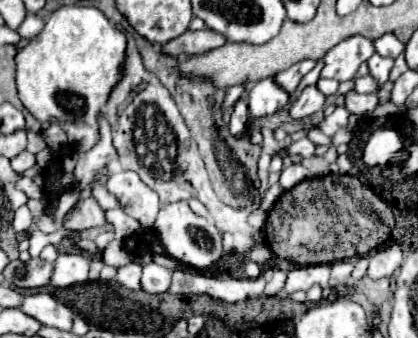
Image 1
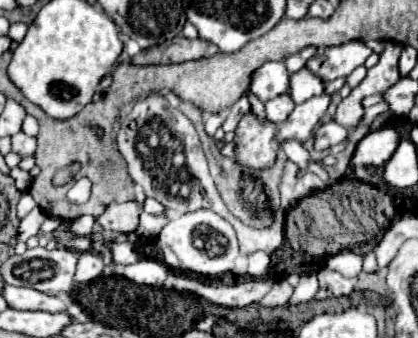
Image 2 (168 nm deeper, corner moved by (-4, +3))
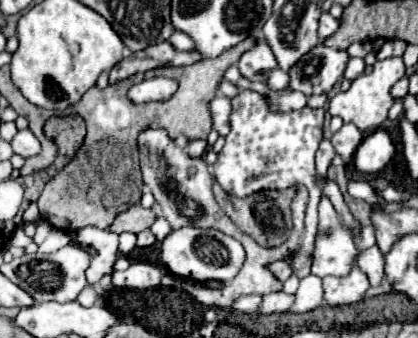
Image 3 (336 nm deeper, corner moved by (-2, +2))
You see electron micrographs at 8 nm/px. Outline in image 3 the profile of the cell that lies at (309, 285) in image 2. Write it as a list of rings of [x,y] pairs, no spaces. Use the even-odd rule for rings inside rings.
[[[274,292],[274,294],[264,294],[262,296],[262,304],[258,308],[258,312],[262,314],[272,314],[272,312],[284,312],[292,306],[294,296],[288,296],[284,292]]]

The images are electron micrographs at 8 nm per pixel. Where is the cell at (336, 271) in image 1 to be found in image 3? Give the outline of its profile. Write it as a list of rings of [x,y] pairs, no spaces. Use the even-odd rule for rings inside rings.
[[[328,198],[320,202],[320,224],[316,234],[316,250],[312,274],[318,278],[324,276],[344,276],[354,266],[356,244],[350,232],[344,228],[334,206],[328,204]]]

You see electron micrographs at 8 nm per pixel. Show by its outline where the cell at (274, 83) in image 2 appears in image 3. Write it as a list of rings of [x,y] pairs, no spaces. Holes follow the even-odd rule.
[[[260,36],[256,38],[256,44],[244,52],[238,60],[238,68],[240,68],[240,74],[252,82],[262,82],[264,76],[260,74],[260,70],[272,70],[276,68],[276,58],[274,58],[274,52],[272,48],[268,46],[266,38]]]

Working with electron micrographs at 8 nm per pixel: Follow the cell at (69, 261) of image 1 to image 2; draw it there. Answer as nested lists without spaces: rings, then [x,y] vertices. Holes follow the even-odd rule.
[[[84,251],[78,253],[78,265],[76,265],[76,273],[74,279],[78,283],[88,283],[92,279],[96,279],[104,269],[104,261],[100,255],[92,253],[92,251]]]

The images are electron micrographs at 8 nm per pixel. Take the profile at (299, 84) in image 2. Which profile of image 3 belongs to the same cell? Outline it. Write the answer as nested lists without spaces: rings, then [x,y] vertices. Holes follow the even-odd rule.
[[[274,68],[274,70],[264,70],[262,74],[266,76],[266,84],[270,90],[286,90],[286,84],[288,84],[286,72],[282,72],[280,68]]]

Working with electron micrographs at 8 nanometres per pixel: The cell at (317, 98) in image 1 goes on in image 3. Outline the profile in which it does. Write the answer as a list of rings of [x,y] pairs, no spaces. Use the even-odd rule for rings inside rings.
[[[240,90],[238,96],[232,98],[232,112],[230,112],[230,134],[226,136],[224,148],[218,152],[218,160],[212,164],[212,178],[222,186],[226,194],[232,198],[244,198],[262,190],[286,190],[290,186],[305,186],[309,192],[308,207],[306,209],[306,232],[300,248],[296,250],[294,258],[290,260],[292,274],[304,278],[310,274],[312,268],[312,252],[314,252],[315,239],[318,227],[318,204],[323,195],[316,183],[316,170],[314,170],[314,154],[322,140],[322,124],[324,124],[324,108],[310,108],[304,106],[302,110],[292,112],[272,112],[264,94],[254,90]]]

